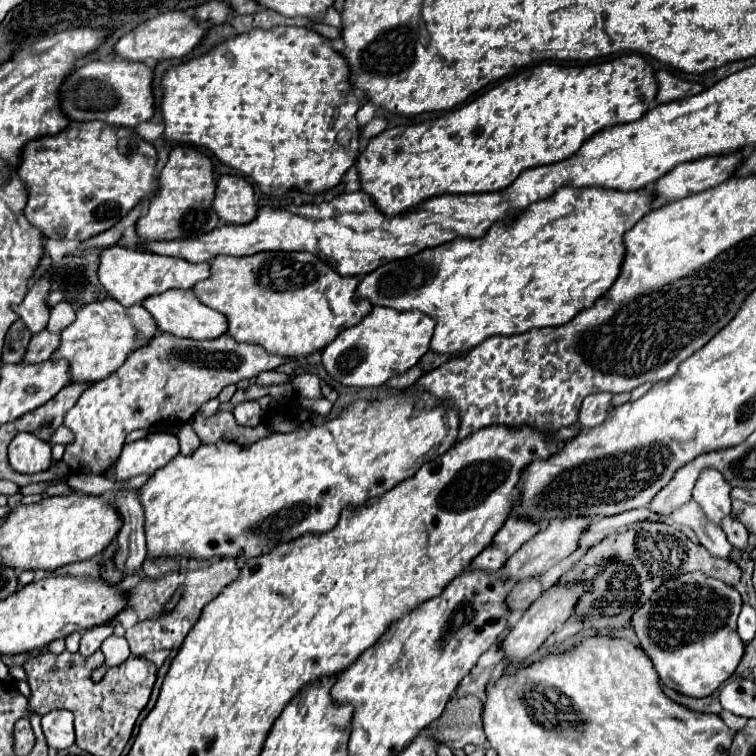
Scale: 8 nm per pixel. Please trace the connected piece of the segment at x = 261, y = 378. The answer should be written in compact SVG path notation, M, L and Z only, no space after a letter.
M268 370L268 372L262 372L262 374L258 374L256 376L256 382L260 384L260 386L270 386L270 384L284 384L284 382L291 382L291 377L276 372L276 370Z

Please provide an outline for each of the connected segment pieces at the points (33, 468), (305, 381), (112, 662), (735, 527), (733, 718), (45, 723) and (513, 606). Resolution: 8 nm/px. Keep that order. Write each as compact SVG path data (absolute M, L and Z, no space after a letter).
M30 432L16 434L8 446L8 460L16 472L22 472L22 474L42 472L52 462L50 444L44 440L38 440Z
M300 374L294 377L292 384L297 393L308 399L321 399L320 379L313 374Z
M114 634L100 646L100 650L106 656L106 666L120 666L130 656L130 646L126 644L126 638L118 638Z
M728 516L728 518L724 518L724 522L722 522L722 530L726 532L726 536L728 536L728 540L730 540L730 544L732 544L734 548L738 548L738 550L744 550L744 548L746 548L750 532L748 532L740 522L736 522L734 518Z
M722 710L722 712L720 712L720 718L722 718L732 730L742 730L742 726L746 726L746 718L744 718L744 716L736 716L736 714L728 712L728 710Z
M54 710L42 716L42 730L50 748L62 750L74 744L74 714L66 710Z
M528 578L528 580L522 580L518 582L506 596L506 604L508 604L508 610L514 612L514 610L526 610L538 596L542 594L542 586L538 582L538 578Z

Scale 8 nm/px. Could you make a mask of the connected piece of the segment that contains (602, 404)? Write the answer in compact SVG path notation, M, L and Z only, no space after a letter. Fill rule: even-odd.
M606 392L586 396L584 402L582 402L582 408L580 408L578 424L582 428L592 428L592 426L602 424L606 414L608 414L608 408L612 406L610 398L612 398L612 394L606 394Z

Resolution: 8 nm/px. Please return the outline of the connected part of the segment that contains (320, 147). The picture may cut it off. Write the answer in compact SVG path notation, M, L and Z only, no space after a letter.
M274 26L270 30L262 28L252 28L250 32L238 34L234 38L218 42L212 50L208 50L202 56L196 56L184 64L170 66L162 78L162 118L164 118L164 138L174 144L188 144L188 146L200 146L210 150L222 164L238 170L242 176L250 178L264 194L268 196L282 196L290 190L300 190L306 194L318 194L334 188L344 172L354 164L358 150L360 150L360 138L358 138L358 124L356 124L356 112L360 108L360 100L356 94L350 94L350 82L348 82L348 66L344 58L330 46L326 38L316 34L314 30L308 28L298 28L298 26Z

